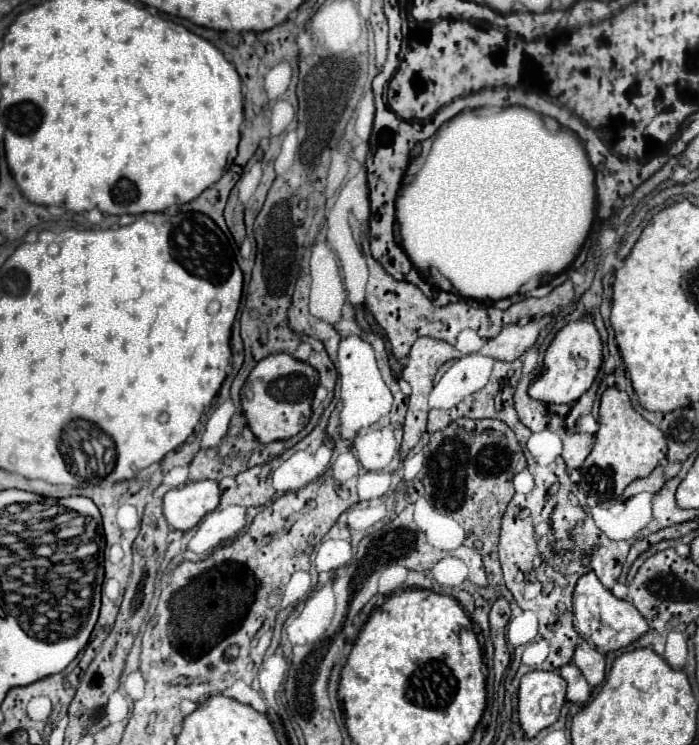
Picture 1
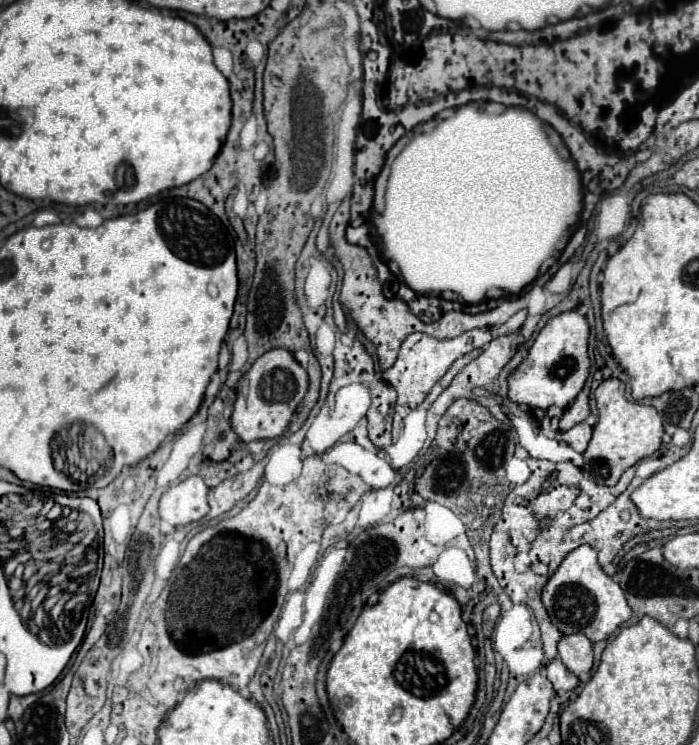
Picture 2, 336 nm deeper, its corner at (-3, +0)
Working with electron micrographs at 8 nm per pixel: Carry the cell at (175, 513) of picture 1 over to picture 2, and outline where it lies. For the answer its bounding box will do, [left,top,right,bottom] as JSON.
[159,475,209,525]

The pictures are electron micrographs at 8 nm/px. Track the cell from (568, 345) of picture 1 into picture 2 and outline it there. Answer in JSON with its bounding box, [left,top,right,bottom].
[509,311,589,409]

